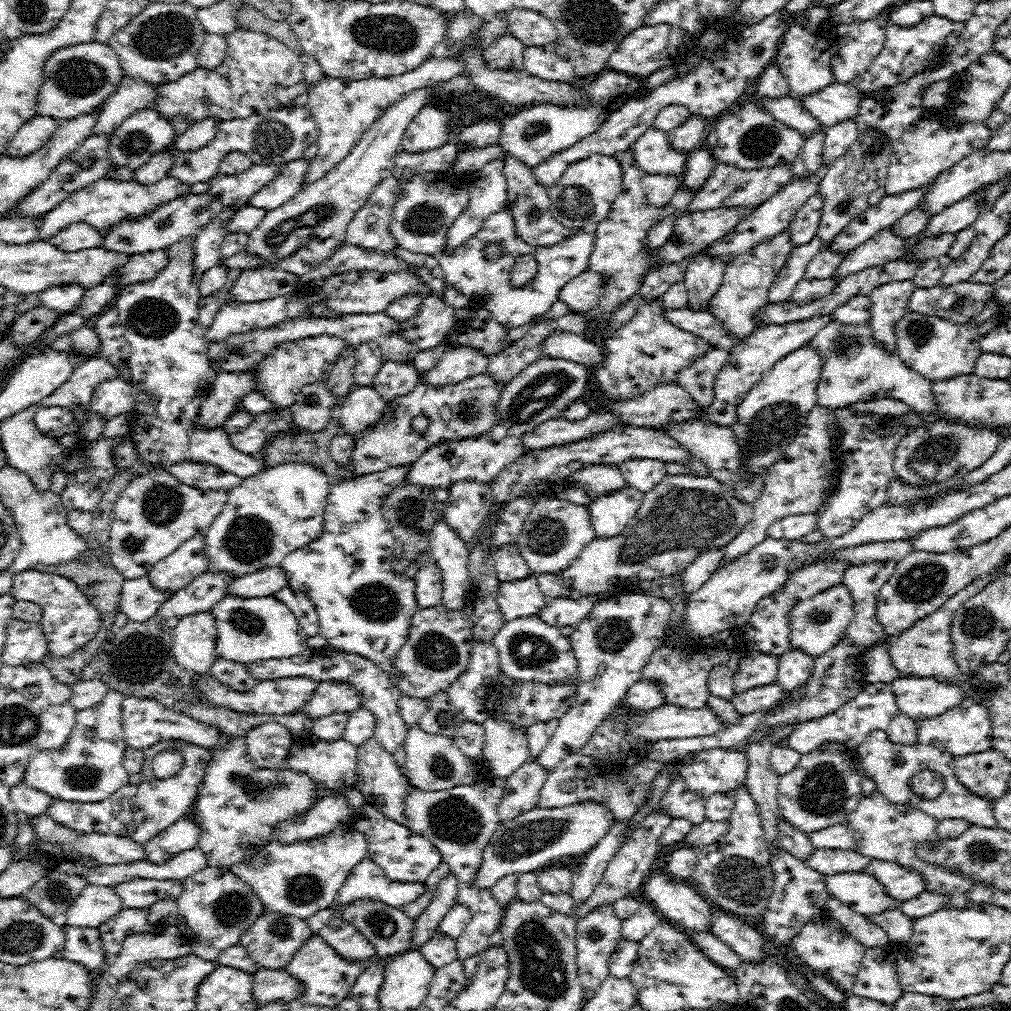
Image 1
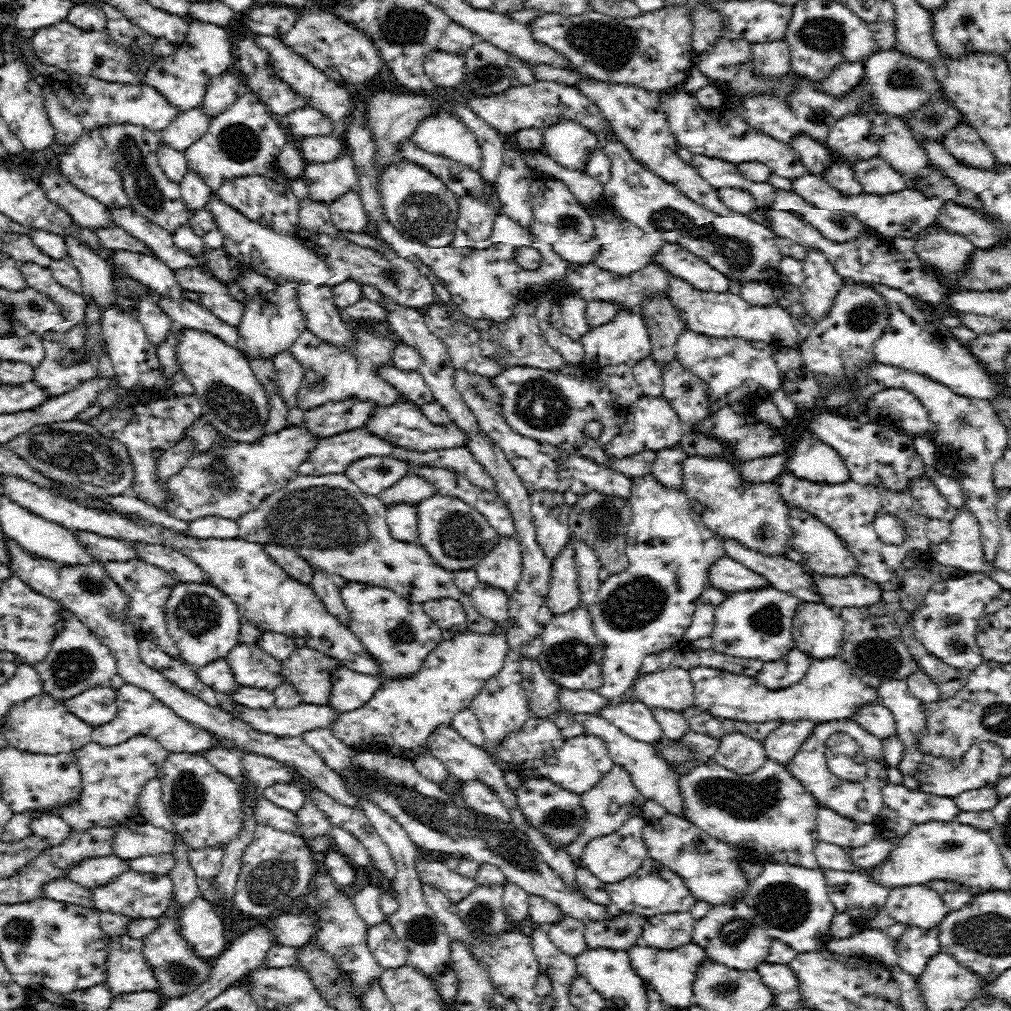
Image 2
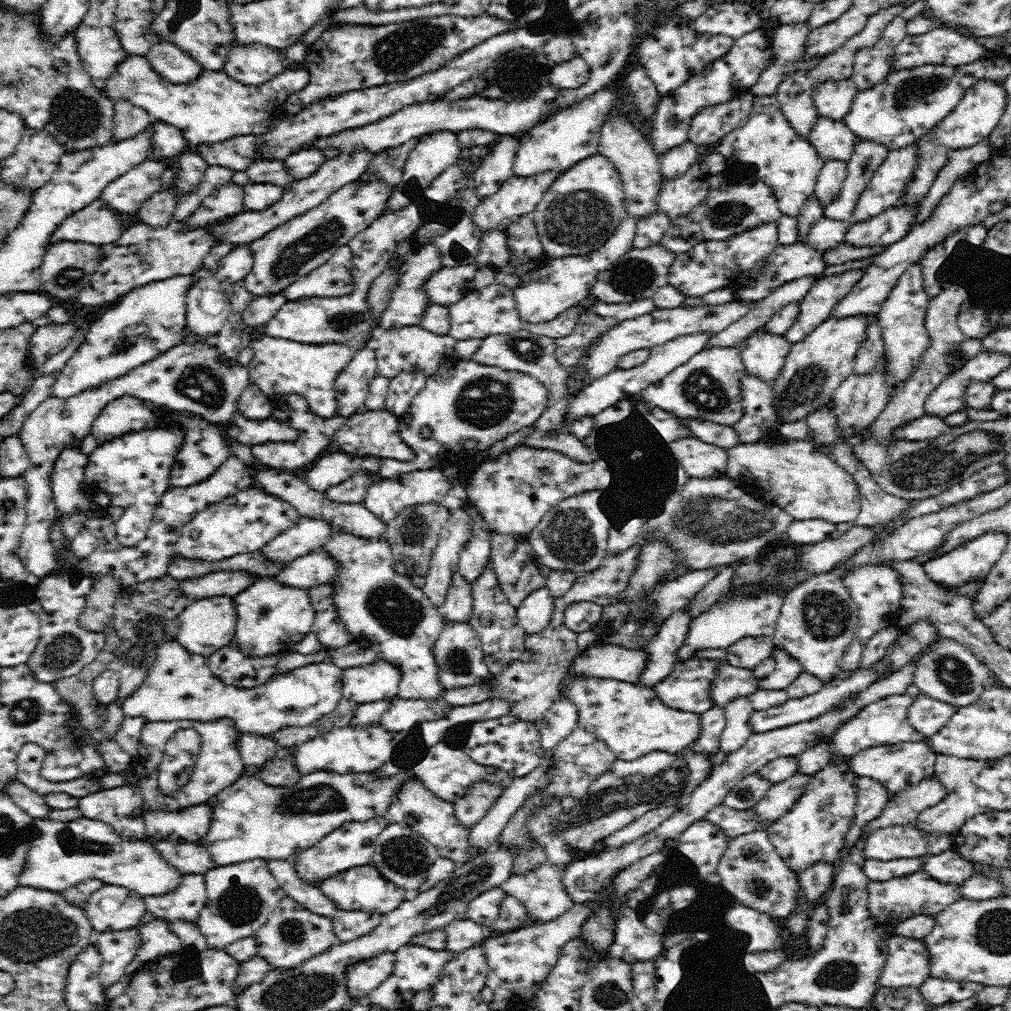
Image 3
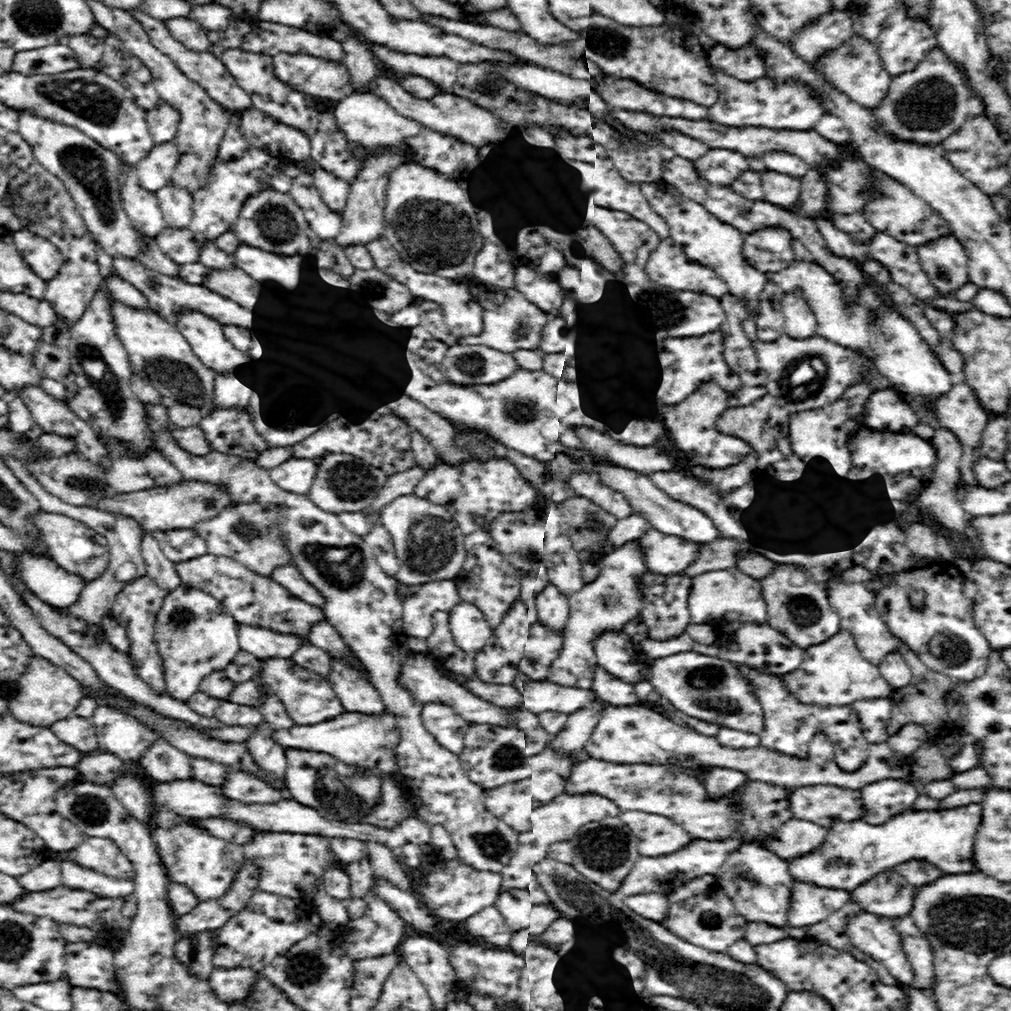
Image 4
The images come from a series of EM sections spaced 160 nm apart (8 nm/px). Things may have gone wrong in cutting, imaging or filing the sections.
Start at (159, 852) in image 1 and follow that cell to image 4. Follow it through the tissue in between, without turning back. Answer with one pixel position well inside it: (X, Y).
(821, 804)

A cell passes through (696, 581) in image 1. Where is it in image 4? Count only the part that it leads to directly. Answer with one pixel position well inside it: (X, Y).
(348, 680)

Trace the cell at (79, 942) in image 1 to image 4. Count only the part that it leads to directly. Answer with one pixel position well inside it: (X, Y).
(876, 935)

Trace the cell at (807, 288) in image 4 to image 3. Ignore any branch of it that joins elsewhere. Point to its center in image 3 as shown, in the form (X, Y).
(149, 319)

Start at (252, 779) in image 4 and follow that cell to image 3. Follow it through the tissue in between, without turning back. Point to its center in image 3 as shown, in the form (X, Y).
(751, 789)

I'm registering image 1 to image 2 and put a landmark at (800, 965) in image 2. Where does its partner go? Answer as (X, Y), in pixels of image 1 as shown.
(218, 966)

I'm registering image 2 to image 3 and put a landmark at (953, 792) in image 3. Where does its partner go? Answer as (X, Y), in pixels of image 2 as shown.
(65, 791)

